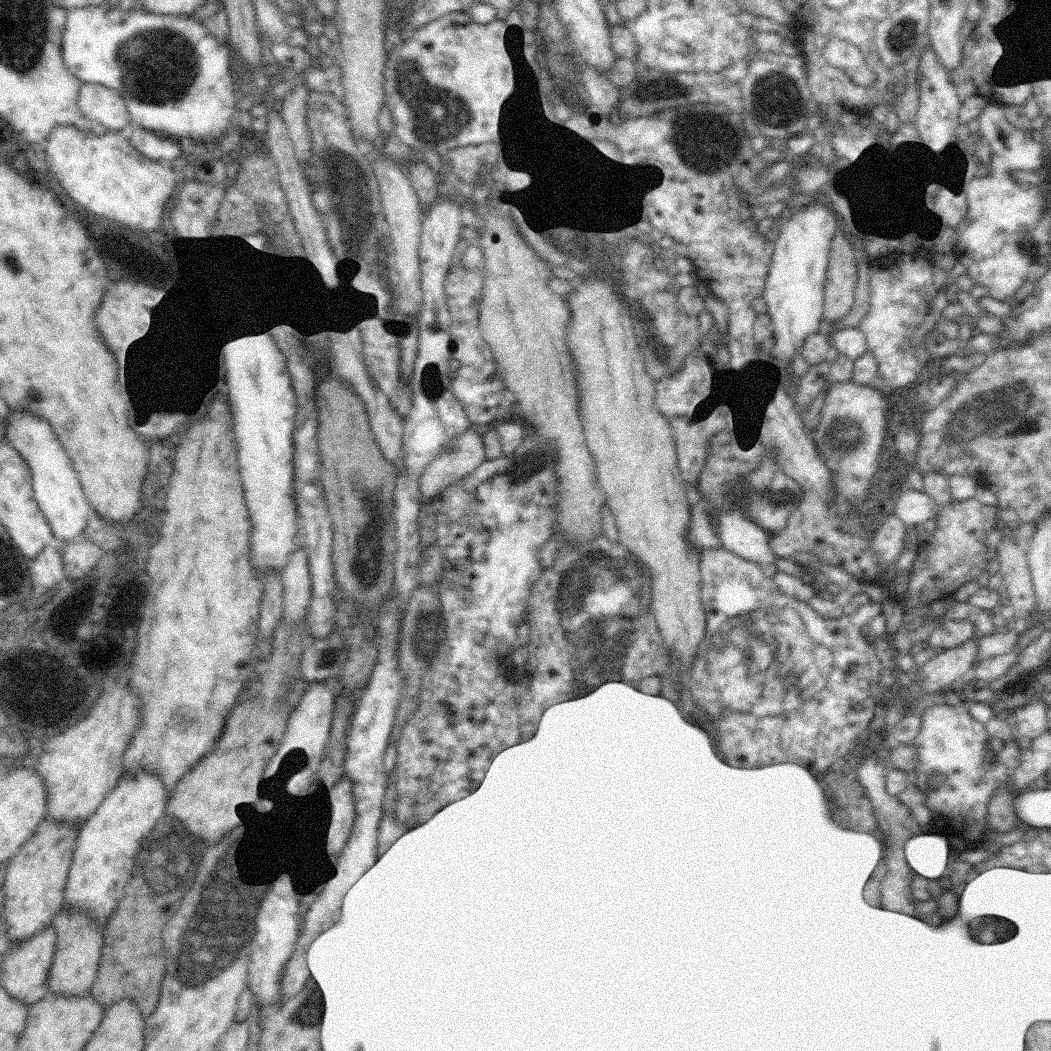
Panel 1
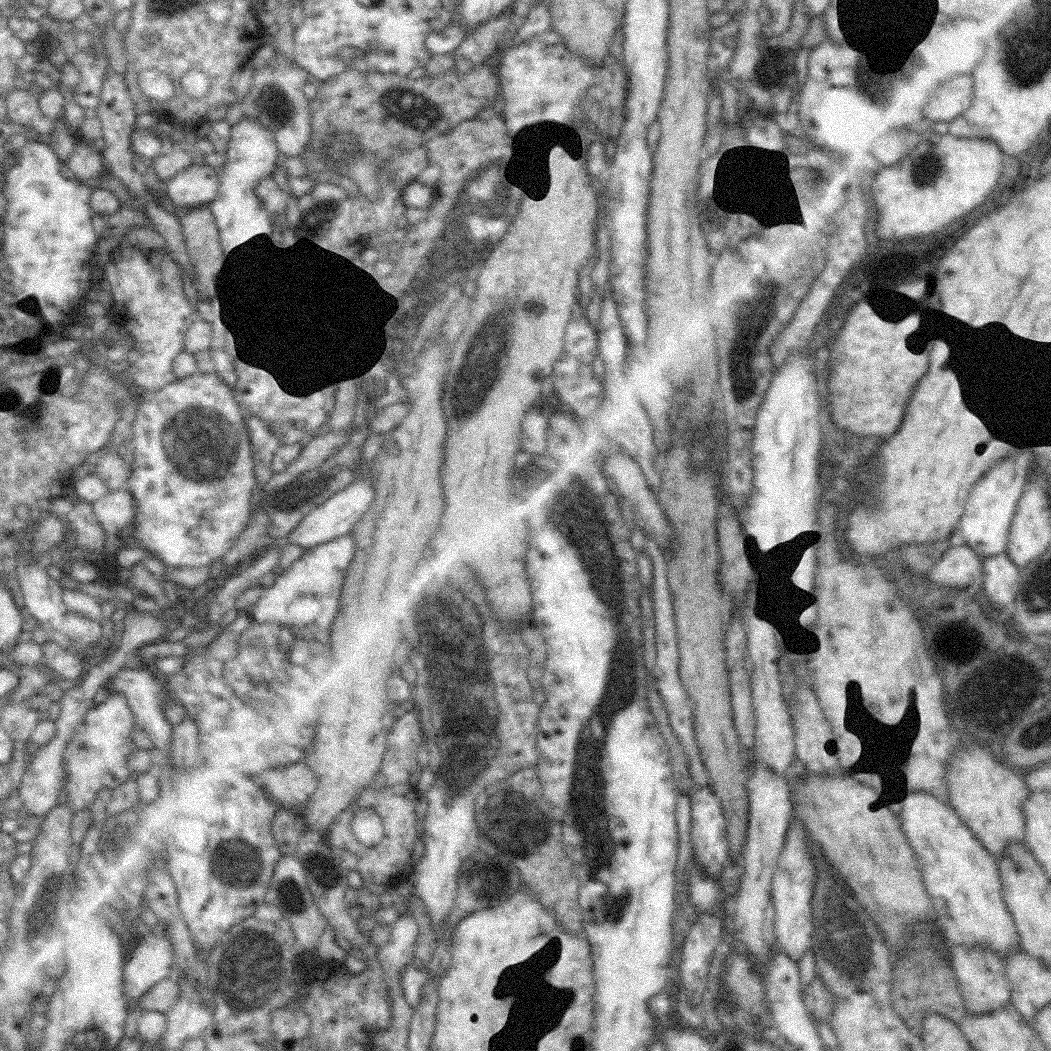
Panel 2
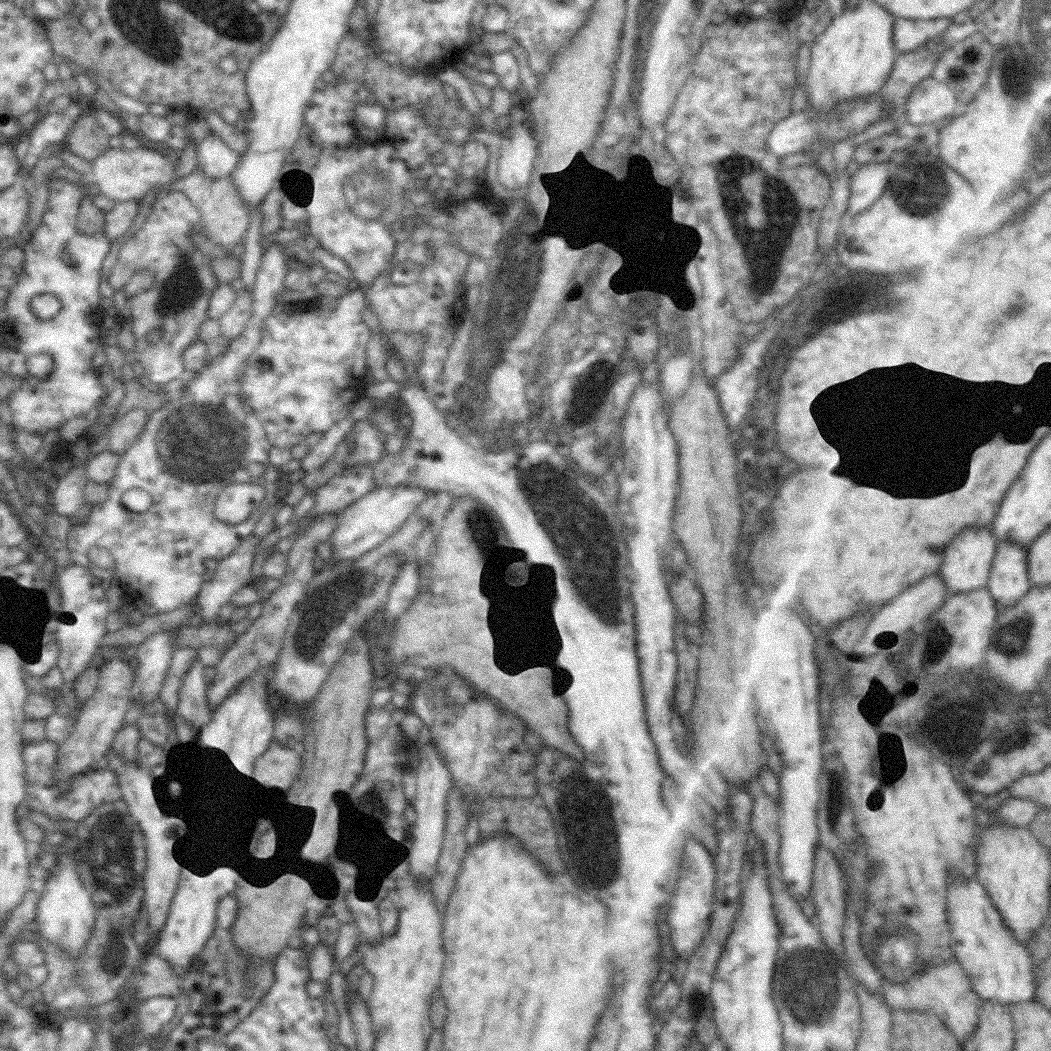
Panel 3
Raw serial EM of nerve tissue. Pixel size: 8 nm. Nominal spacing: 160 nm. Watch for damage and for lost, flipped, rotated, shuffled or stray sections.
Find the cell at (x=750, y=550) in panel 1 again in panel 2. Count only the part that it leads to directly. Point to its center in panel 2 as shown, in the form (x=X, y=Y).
(x=334, y=520)

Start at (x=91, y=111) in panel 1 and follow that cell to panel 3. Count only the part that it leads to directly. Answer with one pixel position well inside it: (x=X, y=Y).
(x=931, y=101)

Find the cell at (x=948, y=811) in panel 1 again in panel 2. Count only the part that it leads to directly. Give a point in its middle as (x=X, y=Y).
(x=97, y=759)

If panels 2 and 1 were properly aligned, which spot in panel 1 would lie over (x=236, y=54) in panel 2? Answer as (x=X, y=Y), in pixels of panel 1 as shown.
(x=808, y=48)

